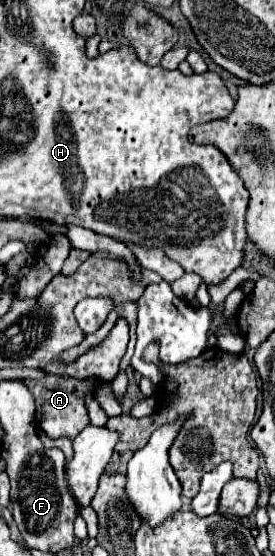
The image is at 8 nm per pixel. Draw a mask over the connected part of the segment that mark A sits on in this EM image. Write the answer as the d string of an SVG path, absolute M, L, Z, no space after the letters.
M48 375L46 379L26 379L24 381L28 389L32 391L36 399L36 423L50 439L68 437L74 439L84 427L90 425L90 417L84 407L84 393L86 385L72 377L60 377L60 375Z

